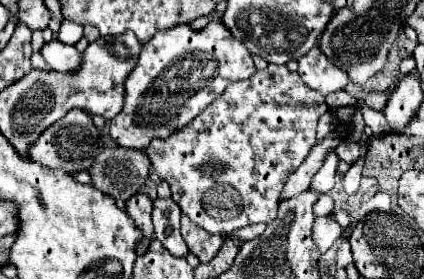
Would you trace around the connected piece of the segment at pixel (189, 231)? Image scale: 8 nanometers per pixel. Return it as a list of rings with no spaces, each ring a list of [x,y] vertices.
[[[181,216],[181,234],[189,246],[189,250],[199,258],[199,262],[211,262],[219,248],[223,246],[223,236],[215,236],[209,234],[207,230],[199,228],[197,224],[193,224],[191,220],[187,220],[187,216]]]

